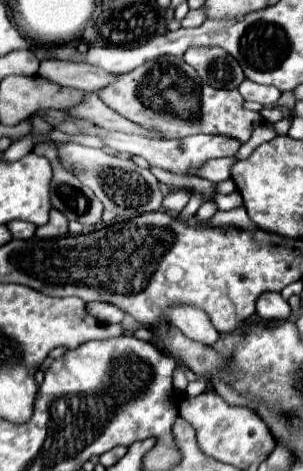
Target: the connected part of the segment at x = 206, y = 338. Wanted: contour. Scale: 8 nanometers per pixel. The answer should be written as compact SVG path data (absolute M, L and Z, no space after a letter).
M188 305L172 307L168 315L172 319L172 325L178 327L188 339L196 339L198 343L212 347L220 337L220 333L208 321L208 315L196 307L188 307Z

